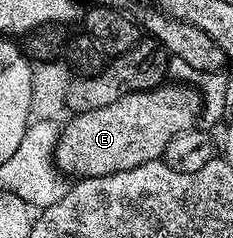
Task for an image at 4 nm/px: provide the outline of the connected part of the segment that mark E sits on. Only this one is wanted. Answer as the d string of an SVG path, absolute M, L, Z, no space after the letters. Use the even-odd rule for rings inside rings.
M163 82L151 91L128 93L104 109L80 111L69 116L66 127L58 132L58 143L54 146L54 166L63 173L75 171L75 176L104 177L161 160L164 145L176 137L176 133L187 131L200 119L200 95L193 87L181 87L178 83Z

